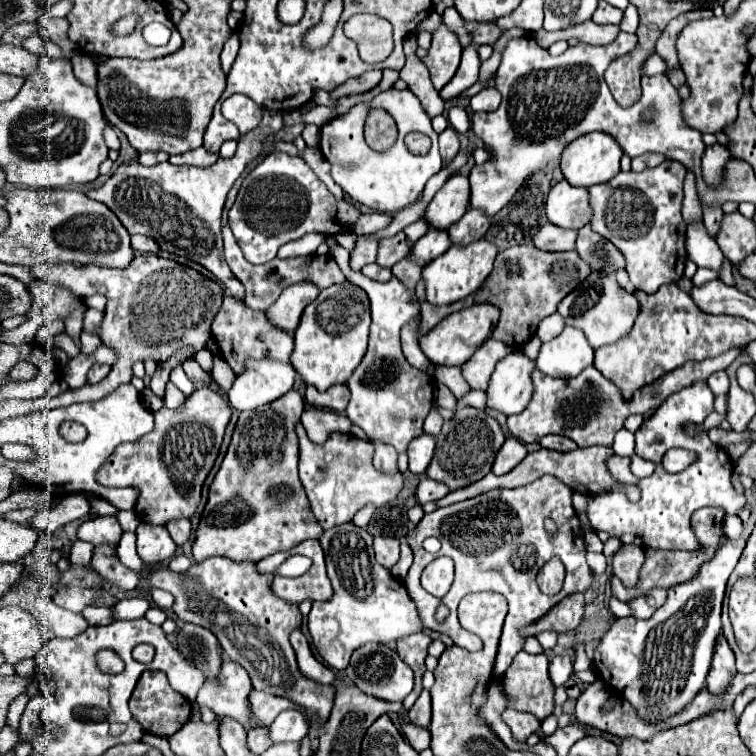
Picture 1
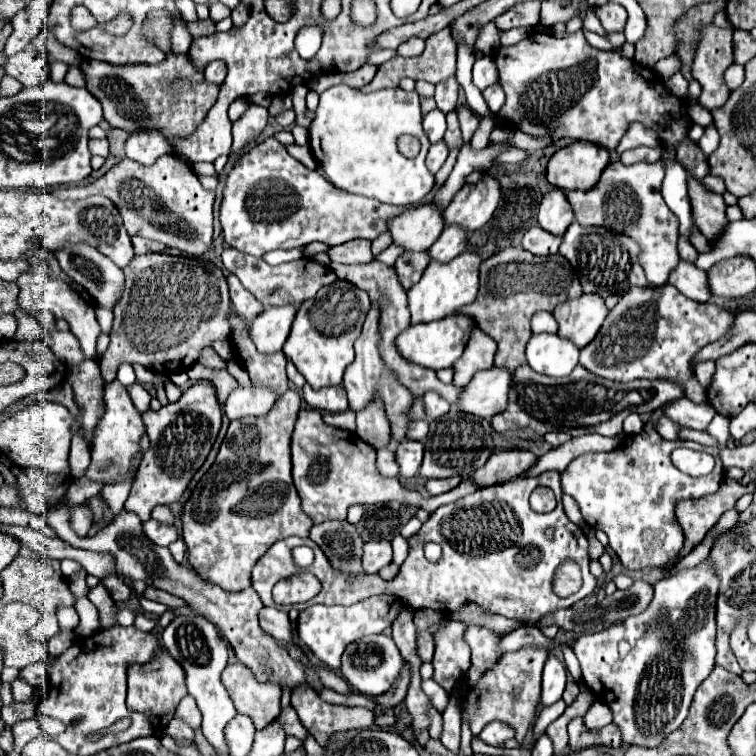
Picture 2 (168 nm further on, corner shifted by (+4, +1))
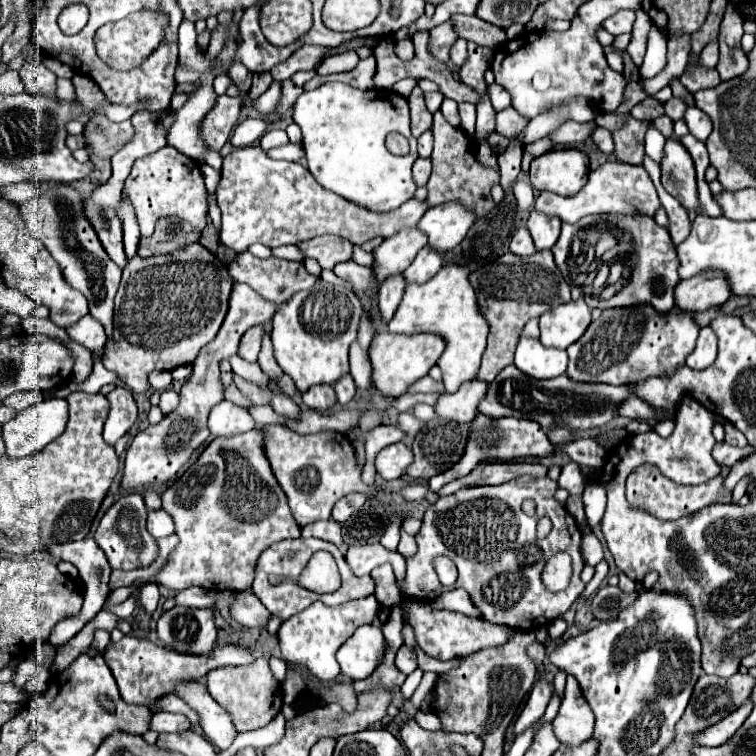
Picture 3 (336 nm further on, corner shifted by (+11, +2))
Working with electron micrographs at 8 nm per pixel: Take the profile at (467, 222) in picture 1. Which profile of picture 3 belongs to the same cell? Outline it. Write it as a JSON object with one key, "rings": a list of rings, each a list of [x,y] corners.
{"rings":[[[423,247],[415,261],[403,271],[403,279],[405,283],[427,283],[437,271],[441,269],[441,253],[431,251],[429,247]]]}

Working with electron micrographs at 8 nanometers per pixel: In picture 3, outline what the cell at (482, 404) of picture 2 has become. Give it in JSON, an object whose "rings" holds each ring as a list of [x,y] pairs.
{"rings":[[[465,381],[457,393],[443,393],[435,403],[435,413],[443,421],[469,423],[477,413],[479,401],[485,397],[485,381]]]}

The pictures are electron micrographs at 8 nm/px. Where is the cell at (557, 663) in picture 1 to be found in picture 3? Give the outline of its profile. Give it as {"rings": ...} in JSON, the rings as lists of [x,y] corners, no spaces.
{"rings":[[[539,679],[533,685],[533,689],[529,693],[529,699],[527,699],[527,703],[523,707],[523,711],[519,713],[519,717],[517,717],[515,725],[513,725],[513,735],[515,737],[521,735],[523,731],[527,731],[533,723],[537,723],[543,717],[549,699],[551,699],[551,685],[545,679]]]}

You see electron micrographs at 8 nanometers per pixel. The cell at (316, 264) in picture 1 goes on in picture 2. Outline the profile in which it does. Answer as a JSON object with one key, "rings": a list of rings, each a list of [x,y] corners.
{"rings":[[[224,248],[222,262],[228,272],[232,272],[246,290],[250,290],[256,300],[268,308],[268,306],[282,306],[282,304],[302,304],[308,298],[314,298],[316,292],[332,282],[338,280],[336,272],[330,266],[318,264],[314,258],[300,258],[294,262],[286,262],[280,266],[270,266],[262,258],[252,258],[236,248]]]}

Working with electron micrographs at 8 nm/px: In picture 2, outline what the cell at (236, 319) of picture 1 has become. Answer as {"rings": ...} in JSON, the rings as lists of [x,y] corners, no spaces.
{"rings":[[[234,310],[228,314],[228,322],[232,328],[230,340],[236,350],[236,360],[246,368],[252,382],[268,384],[278,394],[284,394],[288,390],[288,378],[286,378],[286,356],[284,352],[264,354],[258,352],[250,338],[250,326],[244,322],[242,316],[238,316]]]}

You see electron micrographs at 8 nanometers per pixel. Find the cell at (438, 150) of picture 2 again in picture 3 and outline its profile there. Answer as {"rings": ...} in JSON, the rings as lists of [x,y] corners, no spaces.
{"rings":[[[417,159],[413,165],[413,181],[417,183],[417,187],[423,187],[429,181],[431,175],[431,159]]]}

